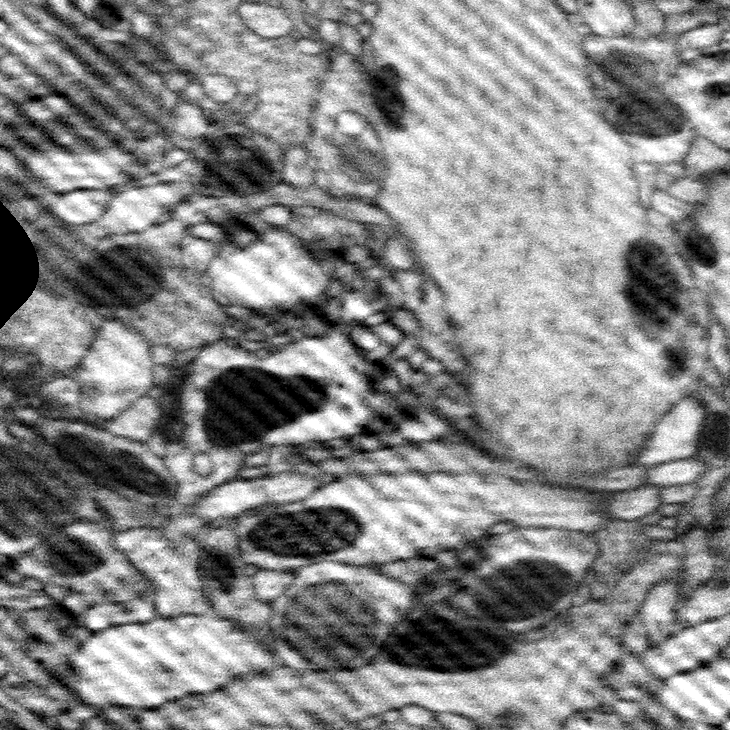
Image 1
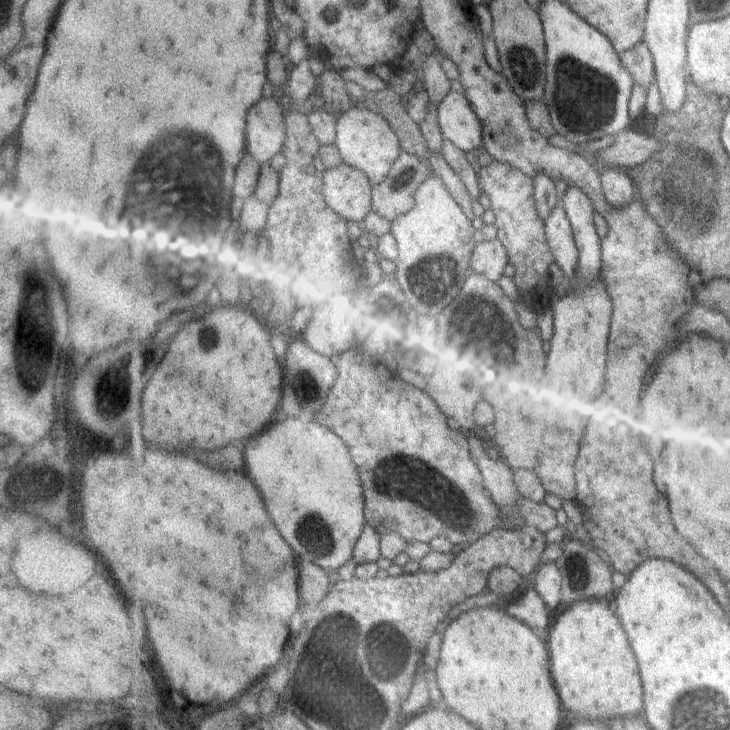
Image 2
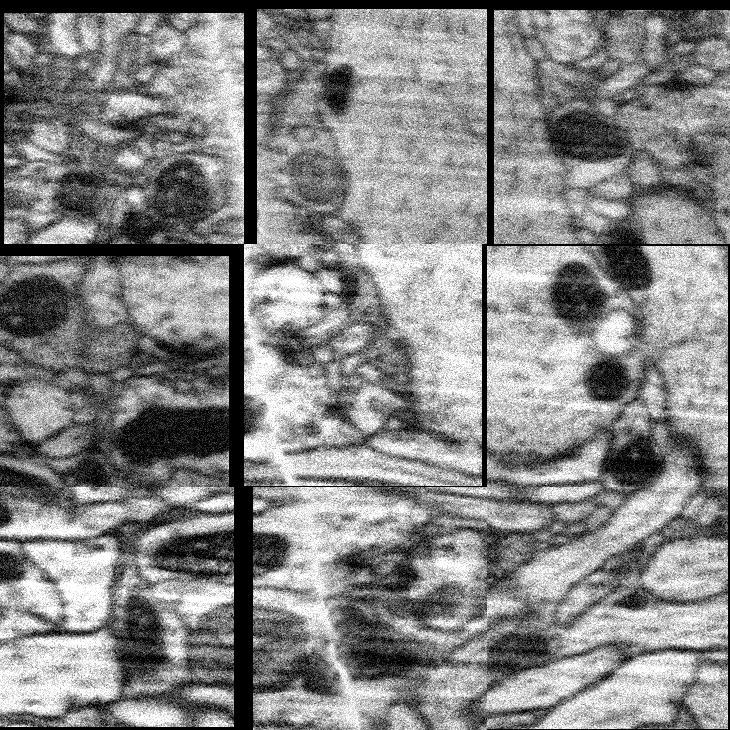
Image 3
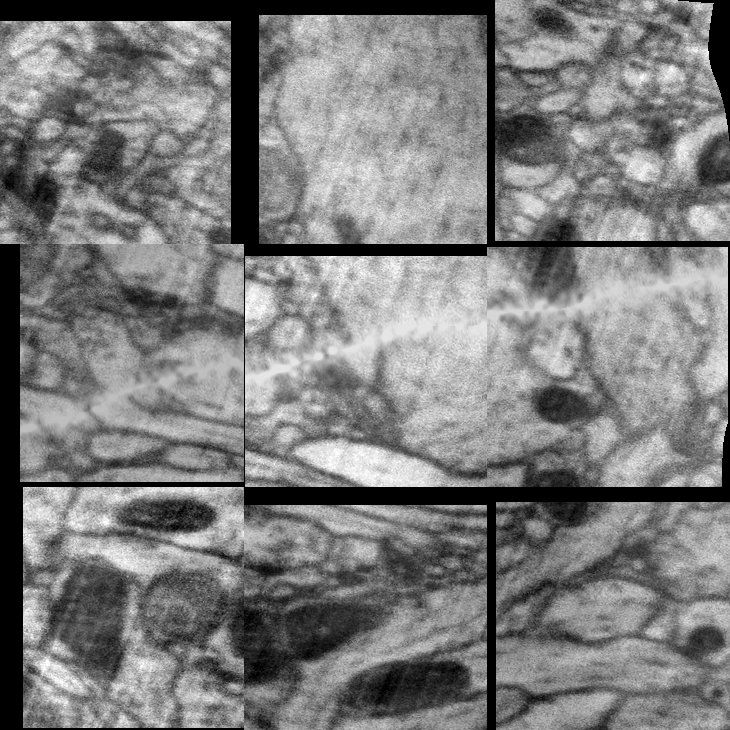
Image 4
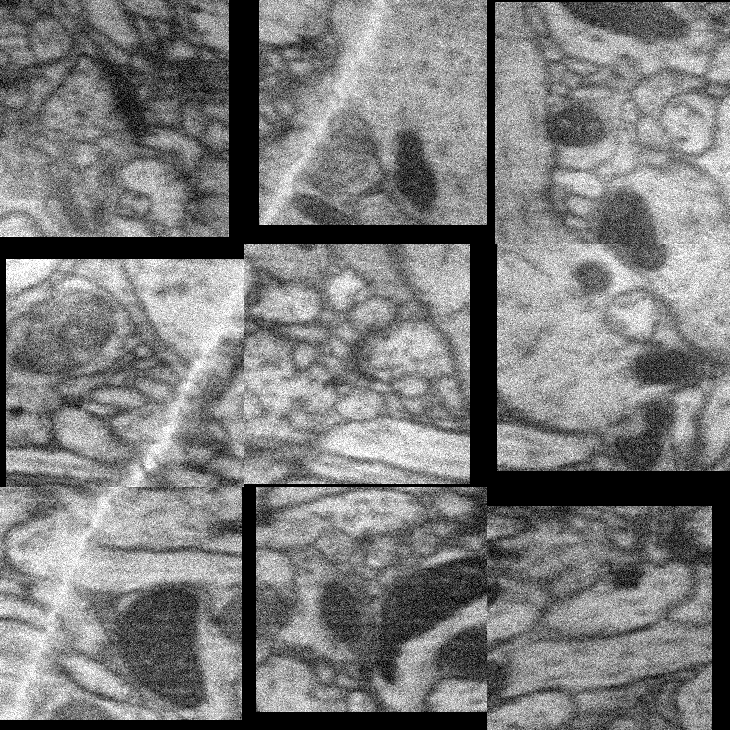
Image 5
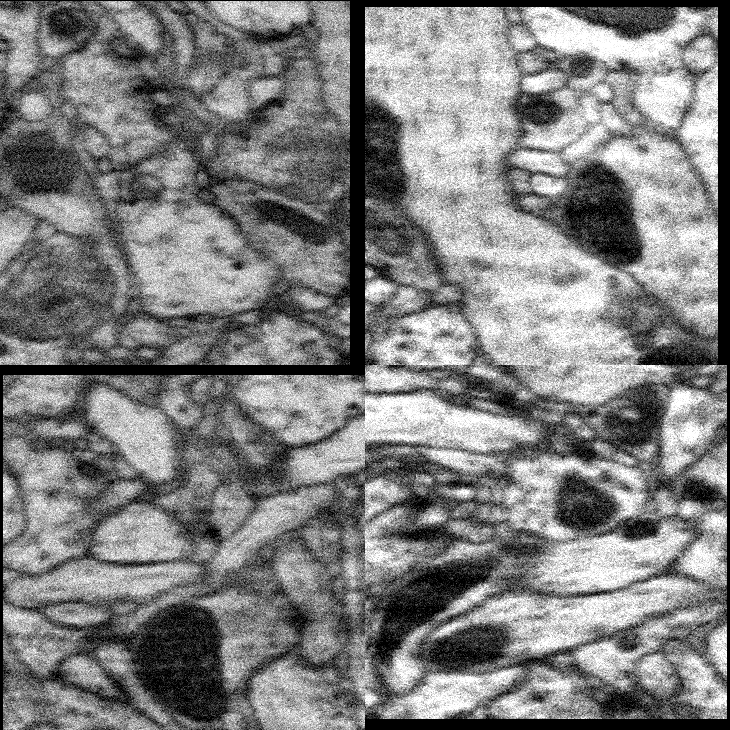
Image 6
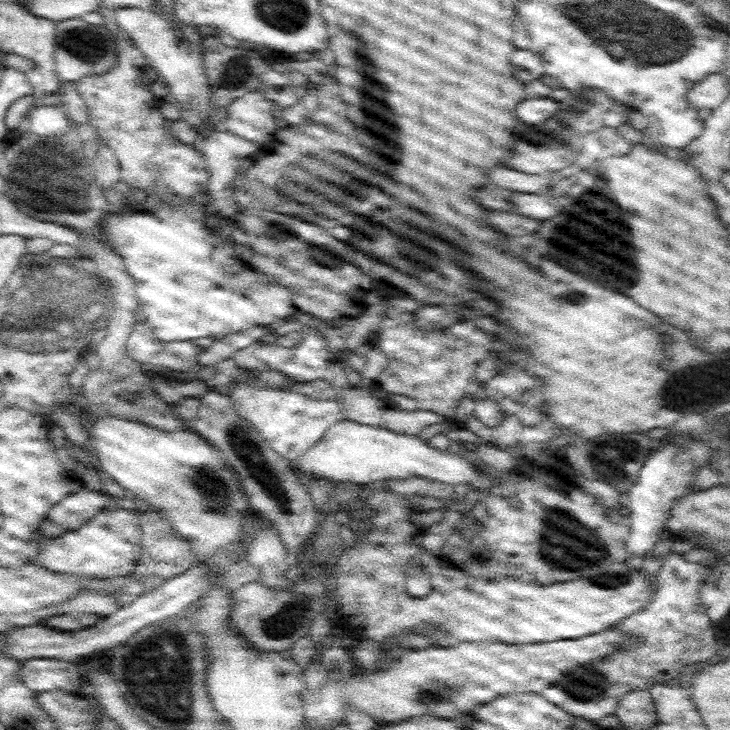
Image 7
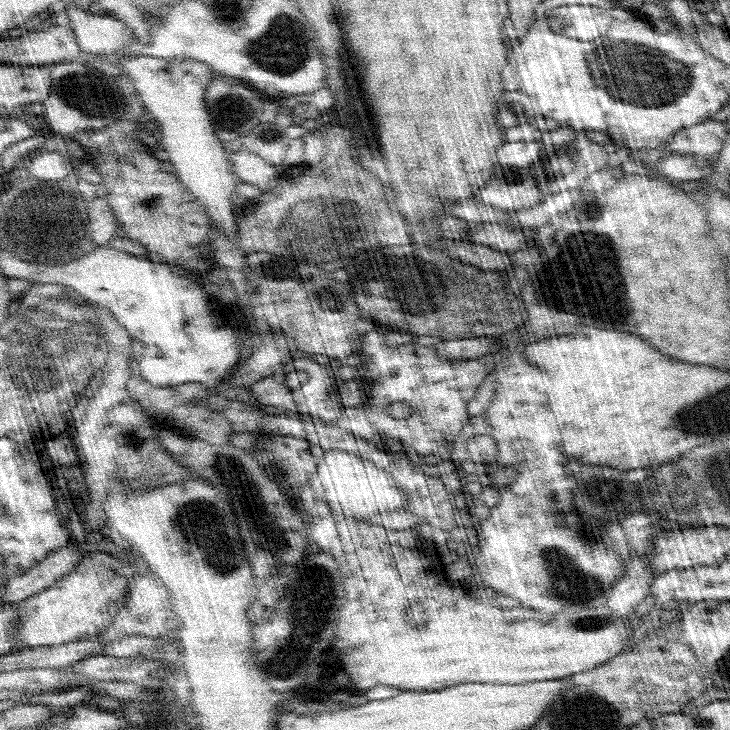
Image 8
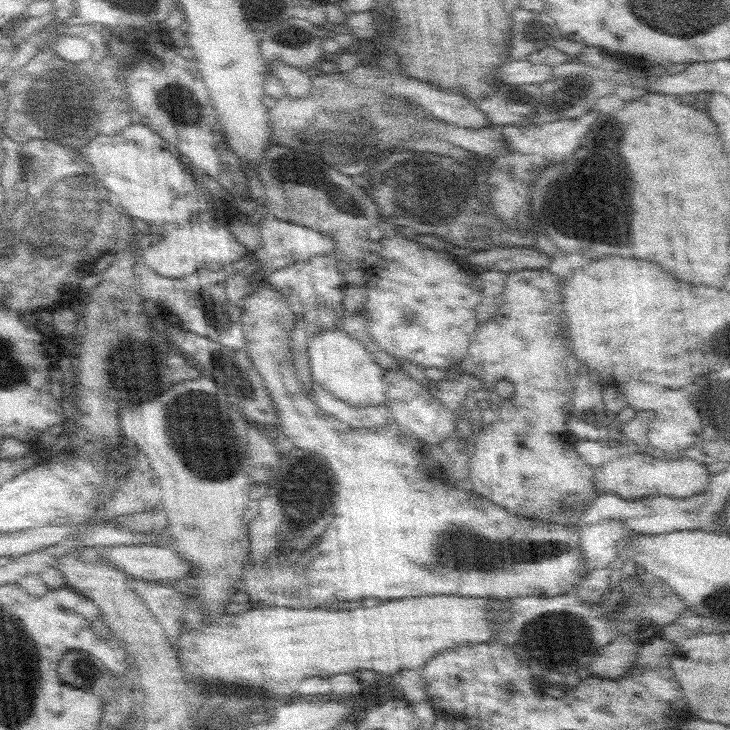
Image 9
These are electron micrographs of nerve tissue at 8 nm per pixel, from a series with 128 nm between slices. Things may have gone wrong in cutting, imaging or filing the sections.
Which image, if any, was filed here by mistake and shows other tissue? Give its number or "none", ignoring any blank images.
2

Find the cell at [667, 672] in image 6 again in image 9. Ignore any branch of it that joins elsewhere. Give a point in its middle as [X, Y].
[614, 662]

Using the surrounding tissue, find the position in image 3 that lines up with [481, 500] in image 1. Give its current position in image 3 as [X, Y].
[412, 508]

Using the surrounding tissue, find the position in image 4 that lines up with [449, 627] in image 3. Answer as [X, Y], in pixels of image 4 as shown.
[357, 646]

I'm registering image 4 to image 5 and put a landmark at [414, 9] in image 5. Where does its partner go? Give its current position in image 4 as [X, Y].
[363, 45]

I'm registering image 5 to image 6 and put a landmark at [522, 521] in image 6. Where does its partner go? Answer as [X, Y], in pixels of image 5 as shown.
[495, 570]

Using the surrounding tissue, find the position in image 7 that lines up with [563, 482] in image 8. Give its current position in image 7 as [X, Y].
[565, 443]

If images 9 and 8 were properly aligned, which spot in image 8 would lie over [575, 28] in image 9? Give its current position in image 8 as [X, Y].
[546, 106]

